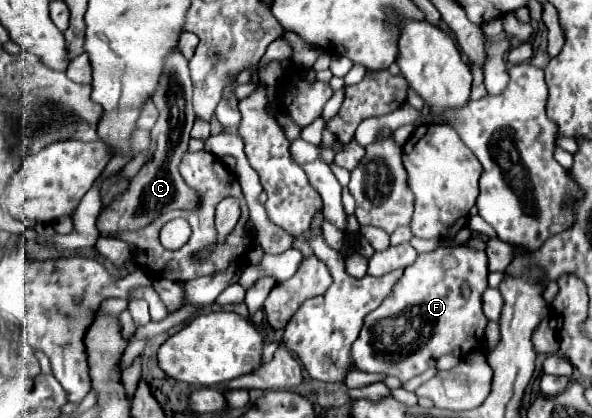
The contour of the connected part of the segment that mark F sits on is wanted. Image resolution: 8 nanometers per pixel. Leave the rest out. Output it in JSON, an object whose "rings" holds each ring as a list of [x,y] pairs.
{"rings":[[[456,246],[456,248],[436,248],[426,254],[418,254],[416,262],[410,264],[402,278],[396,282],[396,288],[390,292],[388,300],[384,300],[376,310],[372,310],[364,318],[362,332],[358,340],[352,344],[352,362],[362,372],[388,374],[396,376],[402,384],[420,376],[430,366],[436,366],[436,360],[442,354],[468,356],[476,348],[482,348],[488,318],[482,312],[480,296],[484,288],[488,288],[488,258],[484,252]]]}

